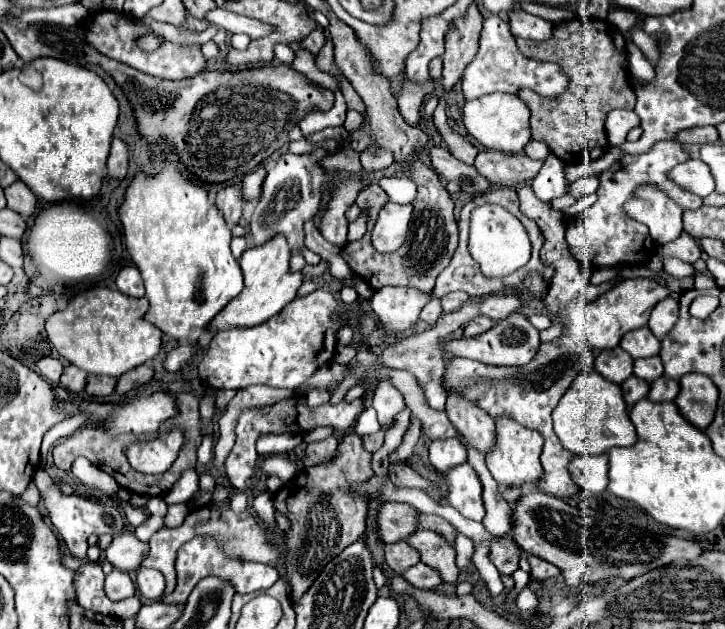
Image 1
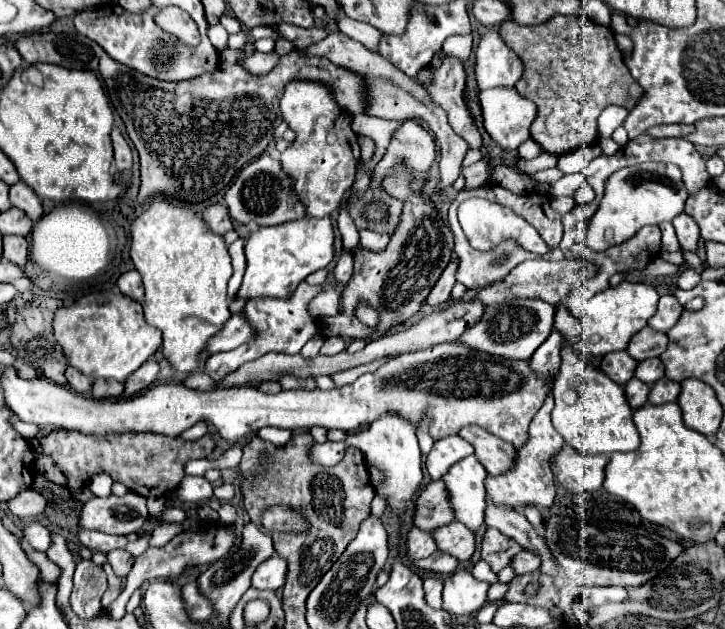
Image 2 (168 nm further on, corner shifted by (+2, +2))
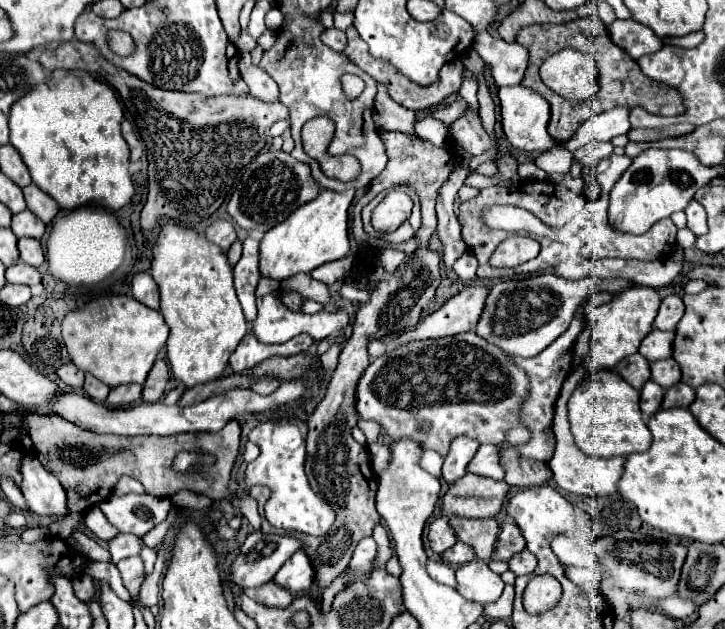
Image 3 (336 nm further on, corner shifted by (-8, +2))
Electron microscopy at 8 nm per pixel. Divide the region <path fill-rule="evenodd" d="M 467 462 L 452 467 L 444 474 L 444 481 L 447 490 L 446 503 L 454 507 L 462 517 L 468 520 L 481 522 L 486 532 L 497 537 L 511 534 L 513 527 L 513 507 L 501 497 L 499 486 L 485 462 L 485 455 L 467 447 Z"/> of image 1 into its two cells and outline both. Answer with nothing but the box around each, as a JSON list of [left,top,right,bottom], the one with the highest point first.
[[467,447,513,537],[444,462,485,522]]

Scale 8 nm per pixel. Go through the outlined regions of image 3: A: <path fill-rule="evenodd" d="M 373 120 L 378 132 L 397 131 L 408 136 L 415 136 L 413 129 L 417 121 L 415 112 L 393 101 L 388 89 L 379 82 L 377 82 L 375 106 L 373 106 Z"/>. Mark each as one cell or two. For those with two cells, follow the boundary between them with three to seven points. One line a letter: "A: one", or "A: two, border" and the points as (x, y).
A: one

